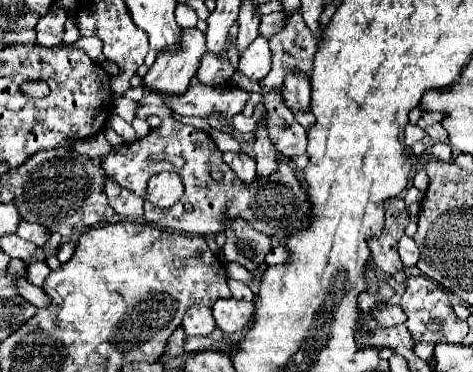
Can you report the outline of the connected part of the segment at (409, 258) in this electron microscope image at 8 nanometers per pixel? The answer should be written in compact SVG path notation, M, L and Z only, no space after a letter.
M403 235L401 241L399 241L399 255L401 255L401 261L403 261L405 267L413 267L417 263L417 259L419 259L417 243L411 237Z

